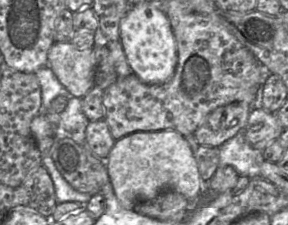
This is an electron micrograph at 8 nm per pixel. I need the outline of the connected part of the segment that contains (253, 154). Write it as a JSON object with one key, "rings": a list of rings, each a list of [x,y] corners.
{"rings":[[[240,131],[218,148],[220,168],[232,166],[239,176],[250,179],[261,177],[260,165],[264,161],[262,151],[253,148],[246,141],[244,131]]]}

